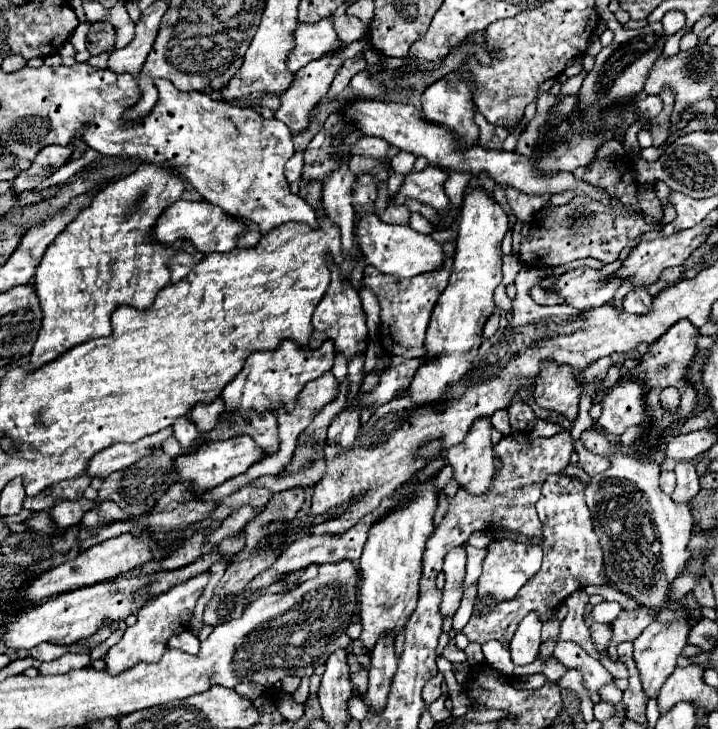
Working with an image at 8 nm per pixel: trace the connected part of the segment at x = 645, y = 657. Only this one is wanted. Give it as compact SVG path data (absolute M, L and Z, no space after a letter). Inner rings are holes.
M679 610L679 620L671 622L669 626L661 626L661 622L651 622L643 634L633 642L635 646L635 664L639 670L639 678L643 684L643 692L647 698L657 698L659 690L663 686L663 682L673 674L675 666L677 666L677 656L681 654L683 646L687 644L687 634L689 634L689 622L685 620L687 610Z

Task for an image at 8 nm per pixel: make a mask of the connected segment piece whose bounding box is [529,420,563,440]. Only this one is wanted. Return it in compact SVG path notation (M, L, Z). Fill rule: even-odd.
M537 420L535 428L529 432L529 440L535 440L535 438L541 438L541 436L553 436L557 432L561 432L563 428L559 424L551 424L551 422L545 422L545 420Z

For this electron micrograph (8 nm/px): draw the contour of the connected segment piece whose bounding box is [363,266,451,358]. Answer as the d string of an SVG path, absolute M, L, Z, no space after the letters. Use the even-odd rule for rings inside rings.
M367 266L363 272L363 286L371 288L381 304L381 346L389 356L403 358L421 358L425 354L425 330L437 298L449 284L449 268L437 272L427 272L415 278L395 278L381 276L373 266Z

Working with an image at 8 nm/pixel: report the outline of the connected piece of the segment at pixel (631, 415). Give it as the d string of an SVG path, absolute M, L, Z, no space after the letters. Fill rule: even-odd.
M621 380L619 384L615 384L601 406L603 414L597 424L609 436L621 436L629 426L637 426L647 418L643 384L637 380Z

